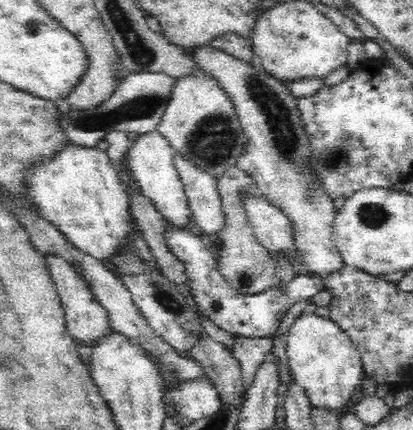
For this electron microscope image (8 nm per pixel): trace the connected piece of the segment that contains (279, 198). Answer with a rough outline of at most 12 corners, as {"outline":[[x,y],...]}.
{"outline":[[208,44],[193,64],[248,139],[238,167],[287,217],[303,271],[344,263],[299,97]]}

